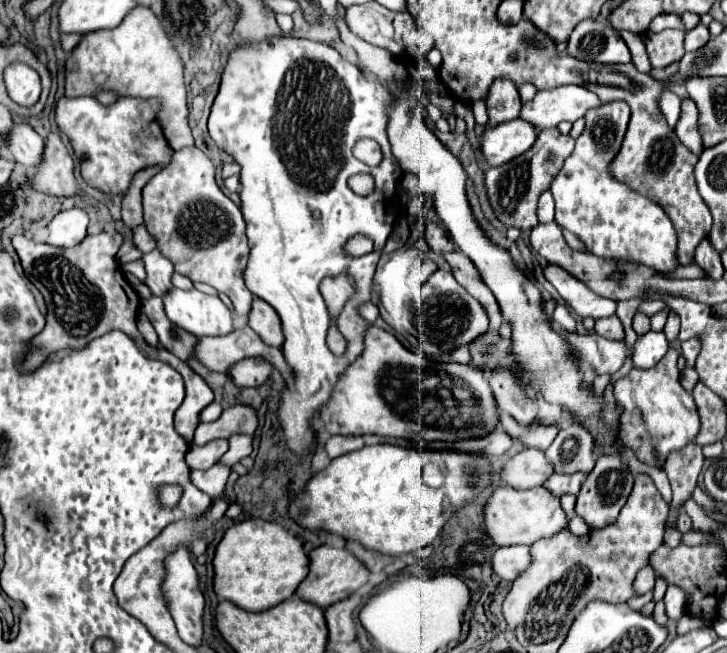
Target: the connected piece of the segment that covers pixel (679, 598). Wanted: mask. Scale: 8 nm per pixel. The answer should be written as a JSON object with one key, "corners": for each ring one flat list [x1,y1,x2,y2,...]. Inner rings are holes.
{"corners":[[668,586,666,596,664,596,664,608,670,620,682,618,684,616,684,592,676,586]]}

